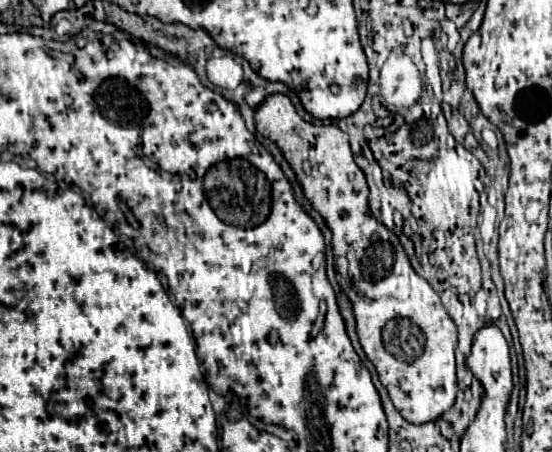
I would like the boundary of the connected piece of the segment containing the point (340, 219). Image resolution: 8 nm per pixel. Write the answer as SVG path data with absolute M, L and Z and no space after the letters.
M271 95L255 109L255 127L257 131L277 143L283 151L283 157L295 171L303 195L309 199L315 211L321 213L327 227L331 229L331 245L335 255L345 255L349 261L349 281L345 283L345 293L353 303L353 313L357 321L357 335L367 359L375 365L379 381L387 387L389 397L395 409L409 423L421 425L427 421L435 421L443 413L447 413L457 395L457 375L455 375L455 347L457 347L457 327L453 319L447 315L439 295L431 289L431 285L419 277L399 239L381 225L369 211L369 187L363 171L357 167L349 135L343 133L337 125L311 125L305 123L287 95Z

